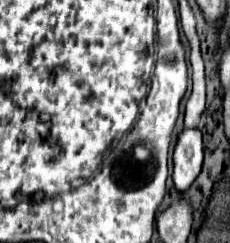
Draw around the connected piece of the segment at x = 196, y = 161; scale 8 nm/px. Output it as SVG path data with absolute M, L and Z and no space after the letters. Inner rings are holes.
M182 129L174 147L174 185L186 191L202 167L202 133L200 129Z

